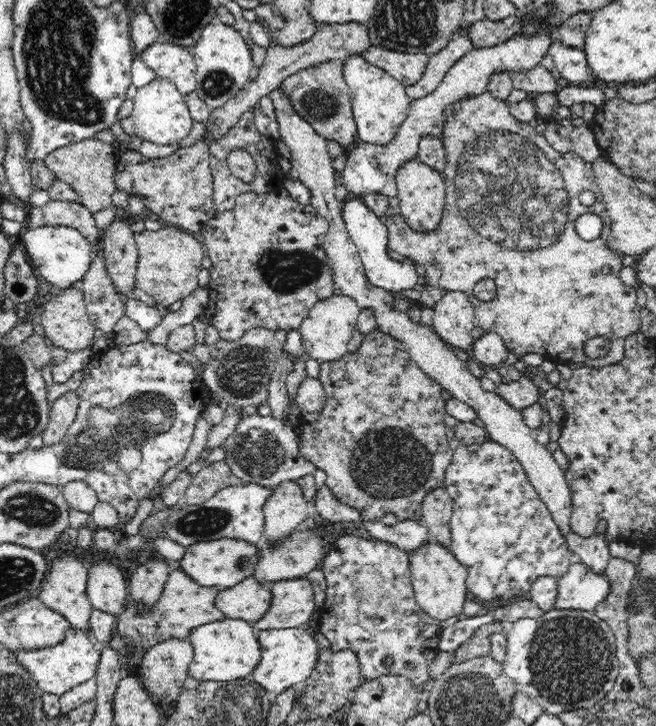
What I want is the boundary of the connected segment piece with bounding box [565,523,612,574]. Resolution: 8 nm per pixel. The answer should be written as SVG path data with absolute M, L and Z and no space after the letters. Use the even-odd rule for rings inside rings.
M599 523L592 538L582 538L575 532L570 532L565 537L570 550L576 555L576 559L579 559L580 563L594 574L605 574L612 558L608 542L603 536L604 529L605 523Z

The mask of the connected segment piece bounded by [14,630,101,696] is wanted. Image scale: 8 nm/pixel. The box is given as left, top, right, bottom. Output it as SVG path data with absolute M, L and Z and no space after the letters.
M72 630L67 633L66 639L57 646L40 648L40 650L14 651L14 657L32 673L34 681L45 693L62 696L74 686L80 686L96 676L101 652L94 648L92 640L83 631Z

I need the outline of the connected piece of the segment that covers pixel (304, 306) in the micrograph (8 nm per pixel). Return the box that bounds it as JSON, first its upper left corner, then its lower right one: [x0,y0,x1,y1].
[197,188,334,341]

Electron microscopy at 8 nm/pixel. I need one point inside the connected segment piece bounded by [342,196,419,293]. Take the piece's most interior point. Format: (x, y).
(370, 235)

